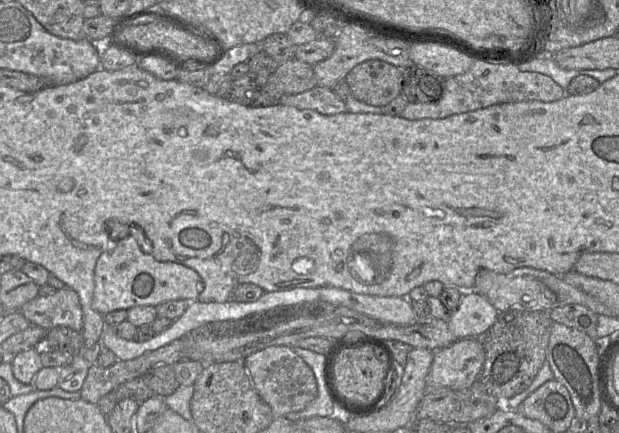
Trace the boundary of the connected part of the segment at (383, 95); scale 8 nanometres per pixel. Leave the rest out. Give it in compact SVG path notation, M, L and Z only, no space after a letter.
M367 60L356 65L344 79L359 101L383 107L402 91L403 69L382 60Z

